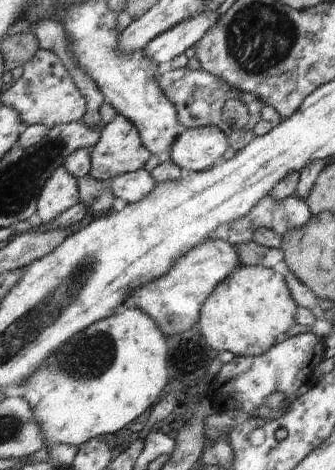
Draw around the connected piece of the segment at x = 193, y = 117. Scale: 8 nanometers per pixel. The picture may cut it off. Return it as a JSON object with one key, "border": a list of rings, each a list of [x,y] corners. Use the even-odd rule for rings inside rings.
{"border":[[[164,67],[157,77],[157,84],[160,86],[162,93],[165,93],[168,101],[172,102],[178,124],[185,128],[199,128],[202,126],[217,127],[226,136],[229,152],[238,151],[255,136],[253,125],[258,120],[258,113],[263,103],[253,94],[235,90],[219,77],[214,77],[214,75],[202,69],[187,70],[186,68],[178,68],[171,70]],[[229,99],[238,99],[238,101],[241,101],[247,107],[249,120],[241,126],[243,129],[232,131],[230,129],[231,127],[220,118],[220,108]]]}

